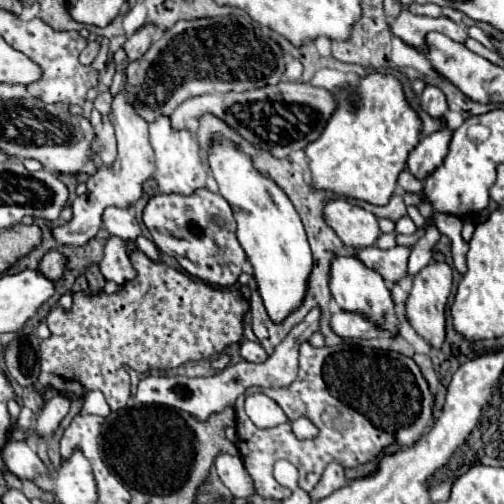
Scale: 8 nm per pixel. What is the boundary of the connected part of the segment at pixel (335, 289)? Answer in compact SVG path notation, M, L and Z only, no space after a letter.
M355 255L335 257L329 265L329 289L341 309L357 311L357 313L369 317L377 327L383 327L385 331L393 333L393 329L397 325L397 315L395 315L395 305L391 301L391 293L383 281L383 277L377 271L365 267L361 259L357 259Z

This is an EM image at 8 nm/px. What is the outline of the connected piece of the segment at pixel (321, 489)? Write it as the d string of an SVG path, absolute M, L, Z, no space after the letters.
M329 463L327 469L323 471L321 481L319 481L317 487L311 491L311 497L313 497L313 501L319 501L319 499L331 495L333 491L337 491L337 489L341 489L341 487L345 487L345 485L347 485L347 479L345 479L345 469L343 469L343 465L339 465L339 463Z

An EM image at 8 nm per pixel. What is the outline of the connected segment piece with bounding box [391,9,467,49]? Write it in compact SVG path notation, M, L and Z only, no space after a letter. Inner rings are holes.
M403 9L397 17L397 21L391 28L394 36L399 37L407 45L413 45L417 49L425 49L425 33L439 31L451 37L453 41L463 43L467 39L465 27L457 25L449 17L417 17L409 10Z

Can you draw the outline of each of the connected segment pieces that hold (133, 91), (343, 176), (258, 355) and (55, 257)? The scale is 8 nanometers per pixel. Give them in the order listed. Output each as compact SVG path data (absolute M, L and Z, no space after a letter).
M249 15L189 19L163 31L143 59L127 65L127 91L137 113L151 123L159 115L171 115L189 97L273 85L281 81L283 73L285 63L273 55L265 41L257 39Z
M369 73L357 85L345 85L333 93L337 109L319 139L307 145L311 179L317 187L335 195L387 205L399 173L407 167L409 153L421 137L421 117L409 105L403 83L389 73Z
M243 341L241 347L239 347L239 355L245 361L251 361L251 363L261 363L261 361L267 359L265 349L257 341Z
M49 251L49 253L43 257L43 261L41 261L41 265L39 265L39 271L41 271L45 277L49 277L51 281L55 281L55 279L59 279L59 277L63 275L63 265L65 265L65 261L63 261L61 253Z

